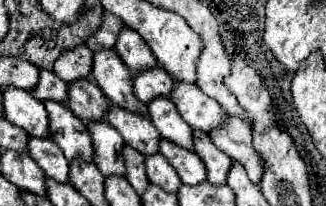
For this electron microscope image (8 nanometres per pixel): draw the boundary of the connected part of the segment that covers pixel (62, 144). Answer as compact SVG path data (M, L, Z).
M43 102L47 114L49 114L49 132L51 140L63 150L67 160L81 158L81 160L93 160L91 158L91 136L87 134L85 124L71 114L71 110L61 102Z

